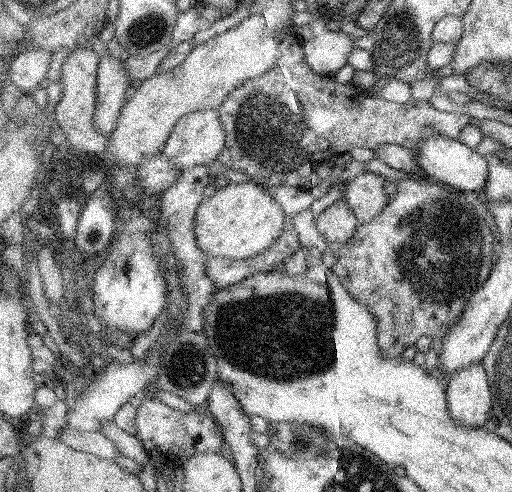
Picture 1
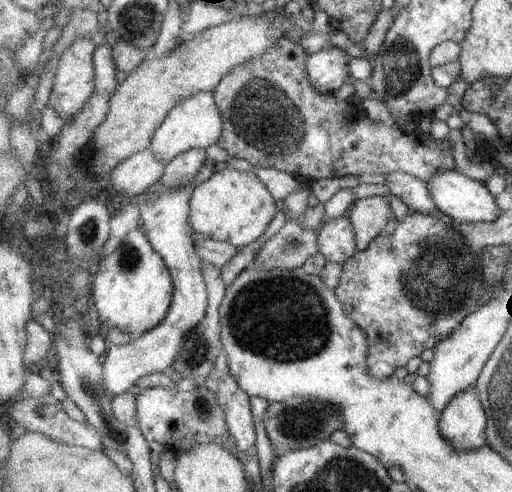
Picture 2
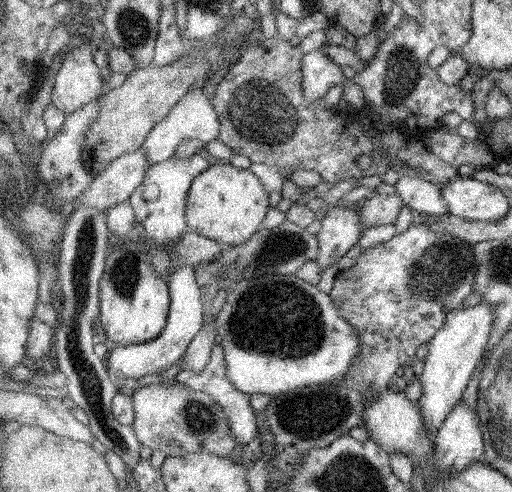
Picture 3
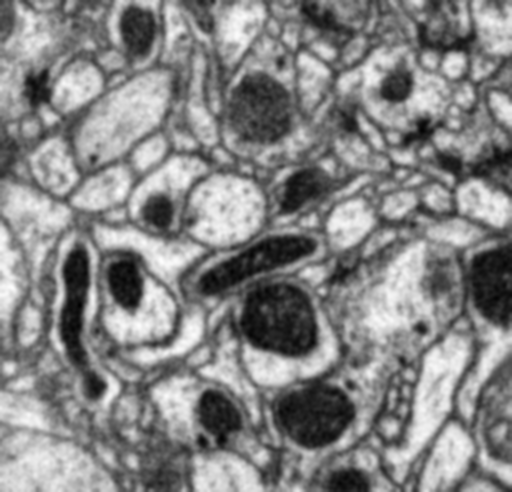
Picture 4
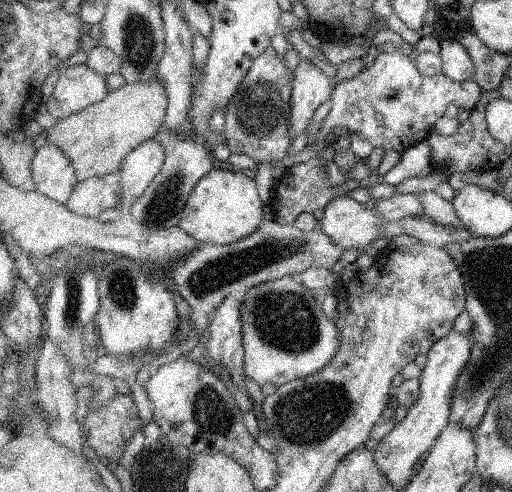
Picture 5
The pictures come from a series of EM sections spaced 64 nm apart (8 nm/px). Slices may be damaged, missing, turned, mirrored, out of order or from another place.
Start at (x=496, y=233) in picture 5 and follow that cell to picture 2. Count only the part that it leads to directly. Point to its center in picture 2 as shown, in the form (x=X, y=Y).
(x=464, y=200)

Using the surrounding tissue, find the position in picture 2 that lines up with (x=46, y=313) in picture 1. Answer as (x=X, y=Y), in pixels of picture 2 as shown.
(x=47, y=302)

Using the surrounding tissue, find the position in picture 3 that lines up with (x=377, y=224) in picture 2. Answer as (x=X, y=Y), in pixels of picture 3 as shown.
(x=378, y=222)

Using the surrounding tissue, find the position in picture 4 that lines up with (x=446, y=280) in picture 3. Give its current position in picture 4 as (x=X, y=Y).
(x=442, y=294)

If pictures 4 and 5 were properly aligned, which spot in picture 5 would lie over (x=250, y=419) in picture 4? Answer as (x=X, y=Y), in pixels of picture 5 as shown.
(x=240, y=421)

